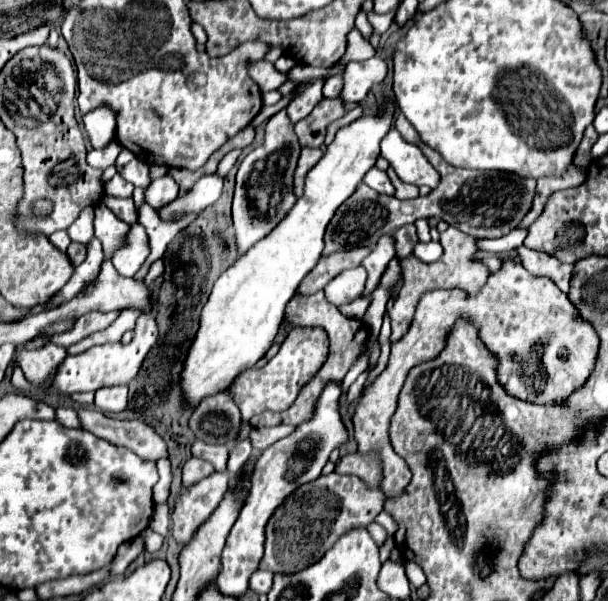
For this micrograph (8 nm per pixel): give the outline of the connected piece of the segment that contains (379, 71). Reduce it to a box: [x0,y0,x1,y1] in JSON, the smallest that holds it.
[340,57,388,103]

